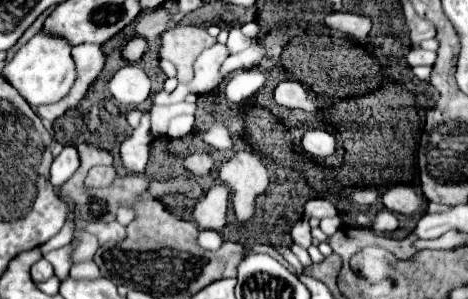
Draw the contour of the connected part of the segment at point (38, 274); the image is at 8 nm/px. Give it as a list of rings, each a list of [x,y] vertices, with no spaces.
[[[41,258],[39,262],[35,262],[33,266],[31,266],[31,278],[35,280],[35,282],[45,282],[45,280],[49,280],[53,276],[53,266],[45,260],[45,258]]]

